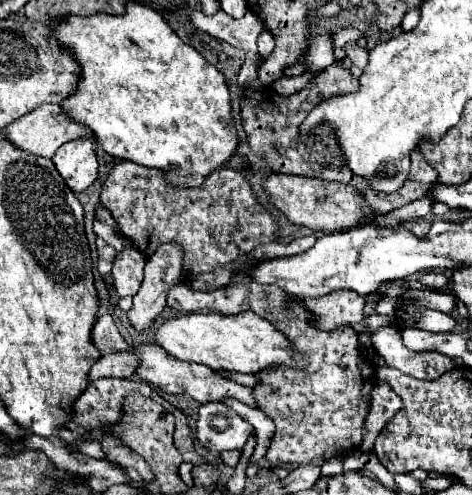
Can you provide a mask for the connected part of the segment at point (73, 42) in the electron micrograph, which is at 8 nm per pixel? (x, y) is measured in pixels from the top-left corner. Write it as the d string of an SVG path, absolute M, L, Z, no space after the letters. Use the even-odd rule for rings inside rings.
M130 6L130 10L126 10L124 16L98 14L96 18L70 18L70 22L62 22L62 26L52 26L52 30L54 30L54 36L66 48L70 48L72 54L76 54L76 62L80 62L80 66L82 66L82 80L80 80L80 86L78 86L78 92L72 94L70 98L66 98L62 102L62 108L66 108L70 116L78 118L78 122L86 122L86 126L90 126L90 130L94 132L94 140L100 144L100 148L104 148L106 154L110 154L112 158L120 158L120 160L130 160L130 162L142 164L146 168L158 168L158 170L162 170L162 172L172 176L172 182L168 182L170 186L180 186L180 188L202 186L208 174L212 174L214 170L222 168L236 154L240 138L238 138L236 128L234 128L232 106L230 106L230 92L228 92L226 78L210 62L206 62L200 56L200 52L196 52L190 44L182 42L182 38L168 26L168 22L158 12L146 10L146 6Z

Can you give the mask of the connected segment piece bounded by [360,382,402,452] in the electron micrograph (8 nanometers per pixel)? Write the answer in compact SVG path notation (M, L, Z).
M378 382L372 392L370 392L370 410L364 422L364 438L360 442L360 450L368 452L372 450L372 444L376 440L376 436L380 434L382 426L386 426L386 422L392 418L392 414L396 414L398 406L402 406L402 400L394 396L394 392L390 390L390 386L386 386L386 382Z

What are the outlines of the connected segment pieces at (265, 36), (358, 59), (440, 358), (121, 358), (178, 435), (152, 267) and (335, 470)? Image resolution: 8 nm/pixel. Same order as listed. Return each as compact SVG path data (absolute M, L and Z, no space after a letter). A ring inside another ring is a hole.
M262 30L260 36L258 36L258 52L260 52L260 56L268 58L272 54L272 50L274 50L274 44L276 44L274 36L268 30Z
M349 42L343 47L343 49L353 65L362 70L367 66L369 54L365 48L359 47L356 42Z
M382 326L372 334L372 348L392 368L418 380L434 380L454 364L448 356L438 352L412 352L402 344L402 332L394 326Z
M104 354L90 370L90 380L98 380L98 378L130 378L134 374L134 370L138 368L138 354Z
M172 408L172 414L176 418L176 432L174 432L174 444L178 448L178 452L184 456L184 460L192 462L194 466L198 466L202 462L202 458L196 454L194 450L194 440L192 440L192 430L188 426L188 420L186 416L178 410L178 408Z
M162 244L162 248L158 248L152 256L148 256L146 268L144 268L144 282L142 282L138 294L134 296L134 304L128 312L128 320L130 320L132 328L136 328L138 332L144 332L152 326L152 322L166 308L168 288L182 282L182 260L180 258L182 258L182 248L178 248L174 244Z
M332 458L321 467L321 475L324 477L335 476L343 472L343 464L340 458Z

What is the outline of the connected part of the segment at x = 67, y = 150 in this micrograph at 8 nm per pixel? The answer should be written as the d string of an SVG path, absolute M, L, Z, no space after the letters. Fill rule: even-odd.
M82 138L74 142L66 142L58 148L56 156L52 158L56 170L70 186L74 194L86 190L98 176L98 162L94 152L94 142Z

